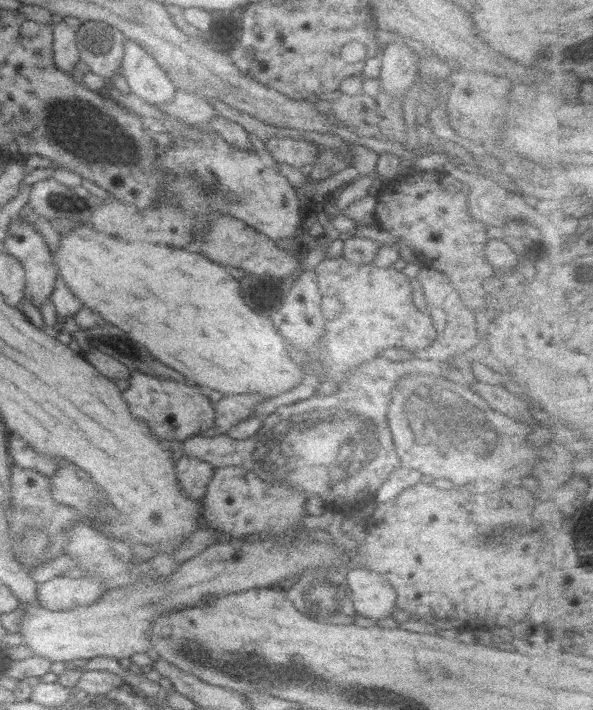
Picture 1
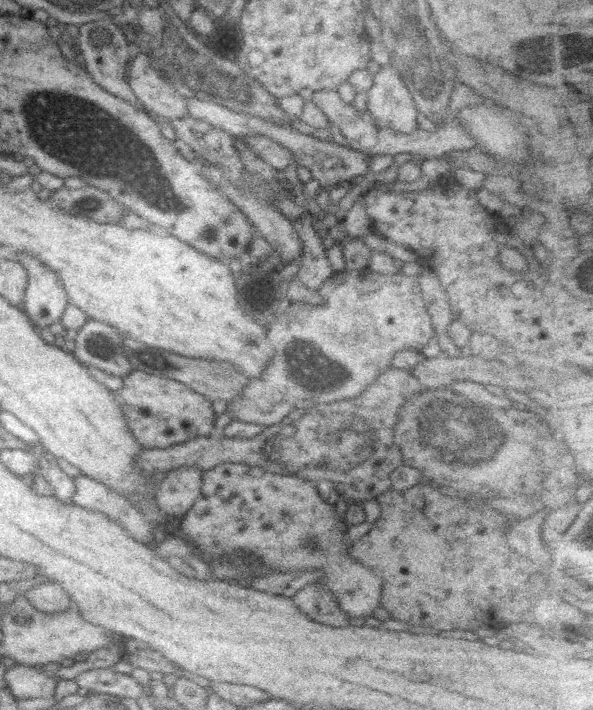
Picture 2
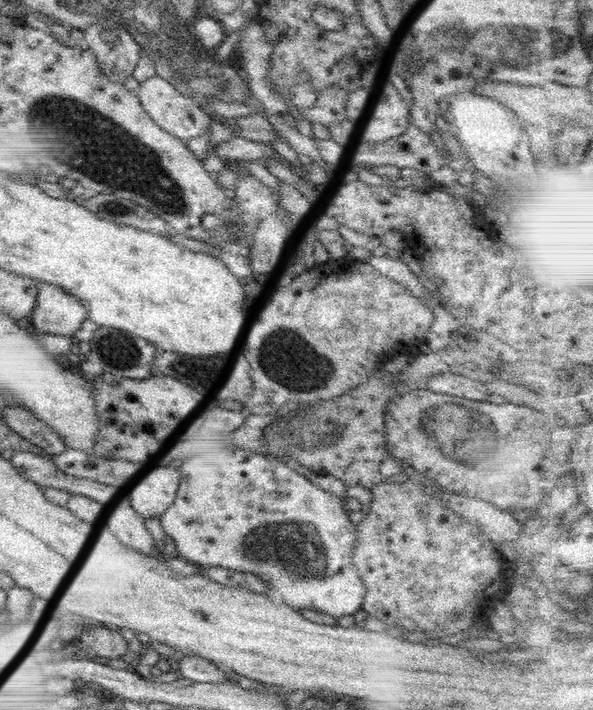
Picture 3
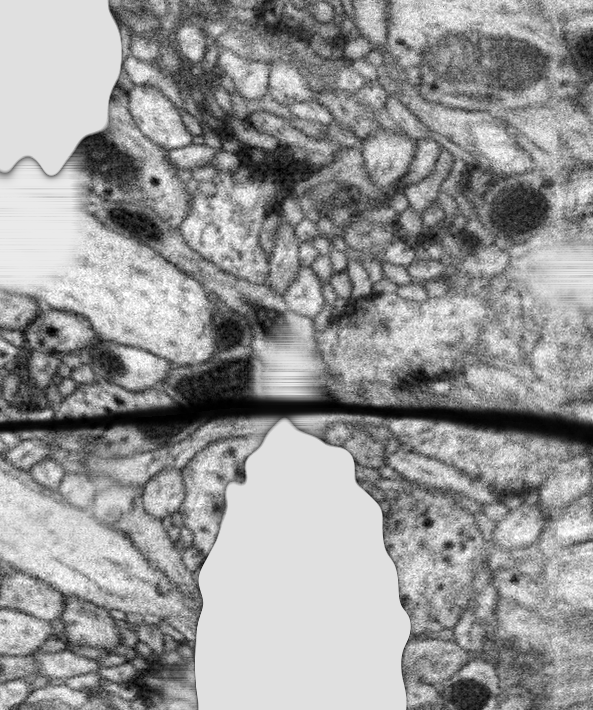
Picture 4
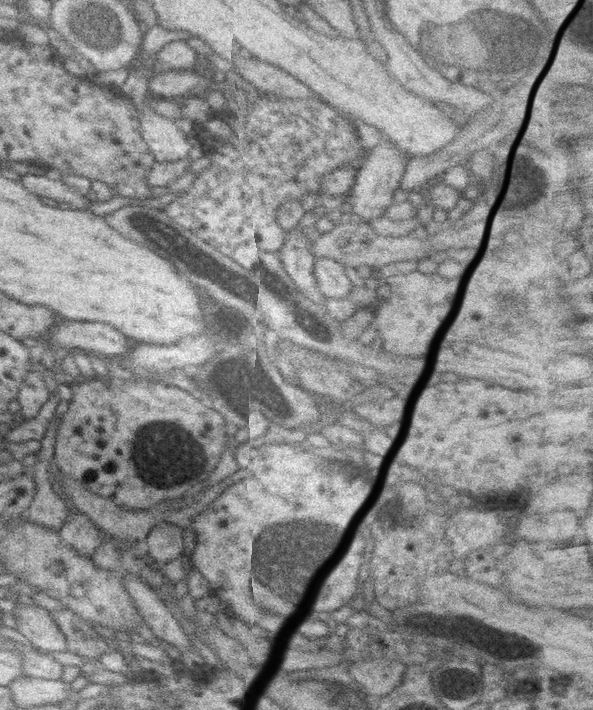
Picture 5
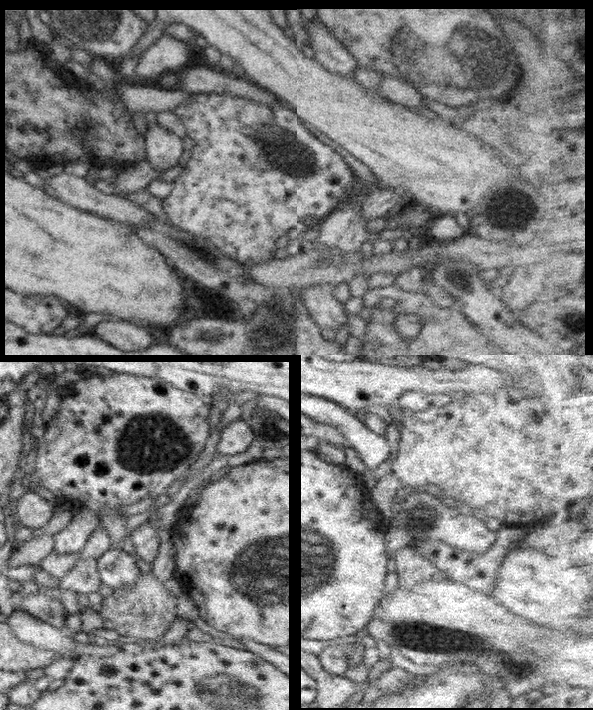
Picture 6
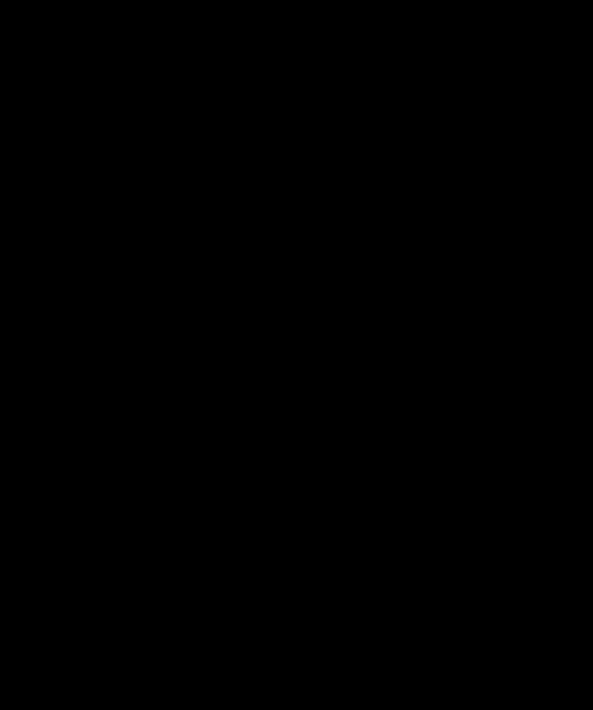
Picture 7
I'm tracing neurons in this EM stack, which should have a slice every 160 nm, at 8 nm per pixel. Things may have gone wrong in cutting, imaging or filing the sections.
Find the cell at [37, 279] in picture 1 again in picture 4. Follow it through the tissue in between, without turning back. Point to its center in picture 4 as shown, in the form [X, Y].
[54, 330]

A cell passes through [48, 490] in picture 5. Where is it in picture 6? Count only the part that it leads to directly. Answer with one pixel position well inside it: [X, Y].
[33, 511]

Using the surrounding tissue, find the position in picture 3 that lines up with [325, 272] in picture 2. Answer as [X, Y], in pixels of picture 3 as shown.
[306, 260]

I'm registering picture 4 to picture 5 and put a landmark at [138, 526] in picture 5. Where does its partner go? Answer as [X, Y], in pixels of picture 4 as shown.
[133, 490]

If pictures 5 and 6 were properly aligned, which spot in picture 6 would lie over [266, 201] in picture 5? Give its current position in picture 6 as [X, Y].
[263, 222]

